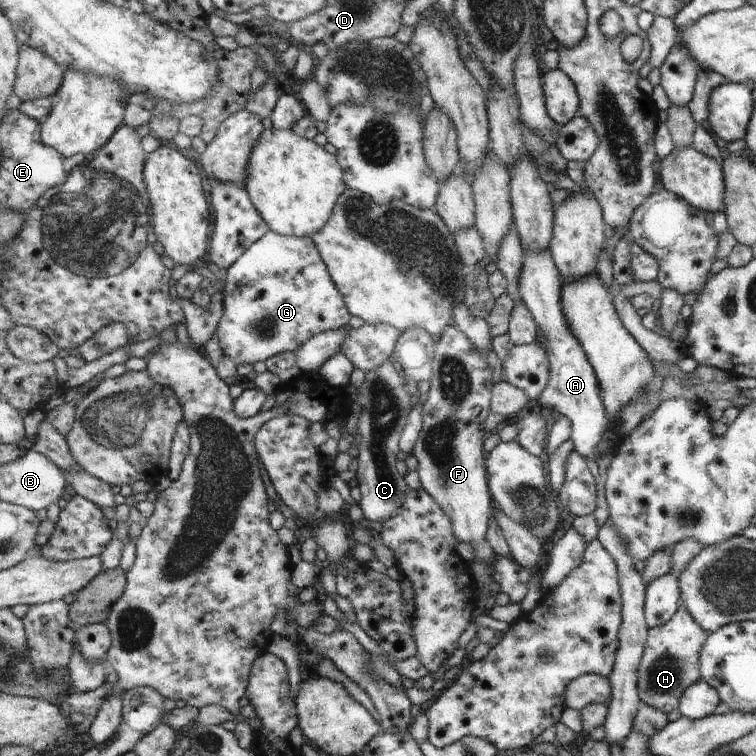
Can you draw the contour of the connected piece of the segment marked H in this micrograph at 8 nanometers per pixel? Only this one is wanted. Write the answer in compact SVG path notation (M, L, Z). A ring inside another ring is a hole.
M681 602L667 624L648 629L647 646L638 674L638 692L643 703L667 714L678 708L682 694L702 677L698 660L707 635Z

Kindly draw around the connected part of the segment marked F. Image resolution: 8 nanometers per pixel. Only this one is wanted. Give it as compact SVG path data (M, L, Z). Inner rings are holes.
M456 325L447 326L443 330L441 340L436 341L436 355L434 358L434 376L430 380L426 403L423 405L423 430L419 434L412 454L418 460L418 474L421 488L427 490L439 506L446 511L451 518L455 530L455 536L459 542L473 546L474 557L469 563L473 575L478 579L480 594L483 593L483 604L485 610L491 610L495 606L495 596L491 592L485 592L487 586L493 584L491 576L491 564L495 562L495 549L487 540L487 531L490 529L490 520L493 508L493 495L490 491L490 482L487 478L486 452L483 447L487 432L484 430L484 422L491 414L493 390L496 384L491 376L492 369L487 362L487 354L481 354L475 344L467 338L467 334Z

